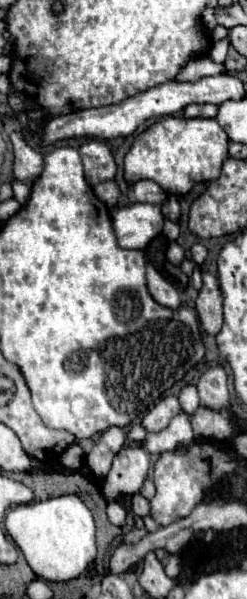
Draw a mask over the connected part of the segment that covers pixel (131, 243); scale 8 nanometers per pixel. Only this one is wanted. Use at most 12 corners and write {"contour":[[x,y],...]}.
{"contour":[[160,206],[110,214],[118,244],[144,250],[162,232]]}

